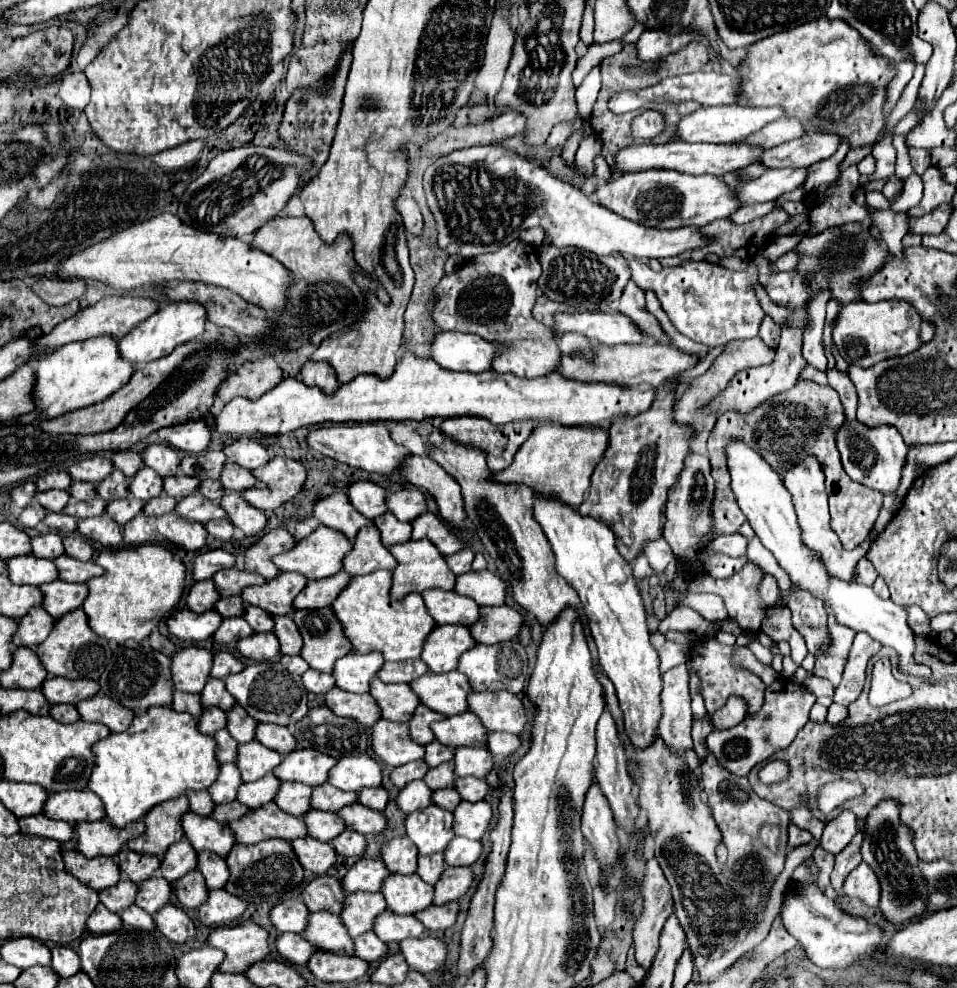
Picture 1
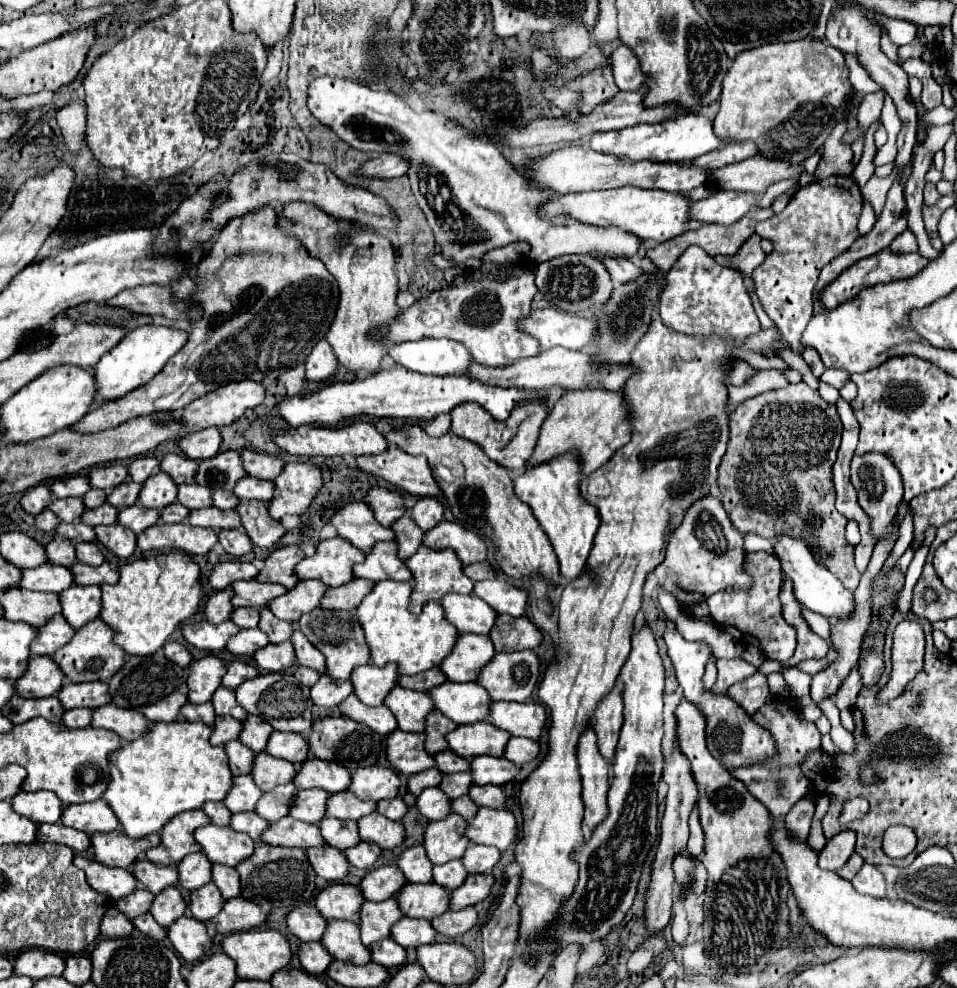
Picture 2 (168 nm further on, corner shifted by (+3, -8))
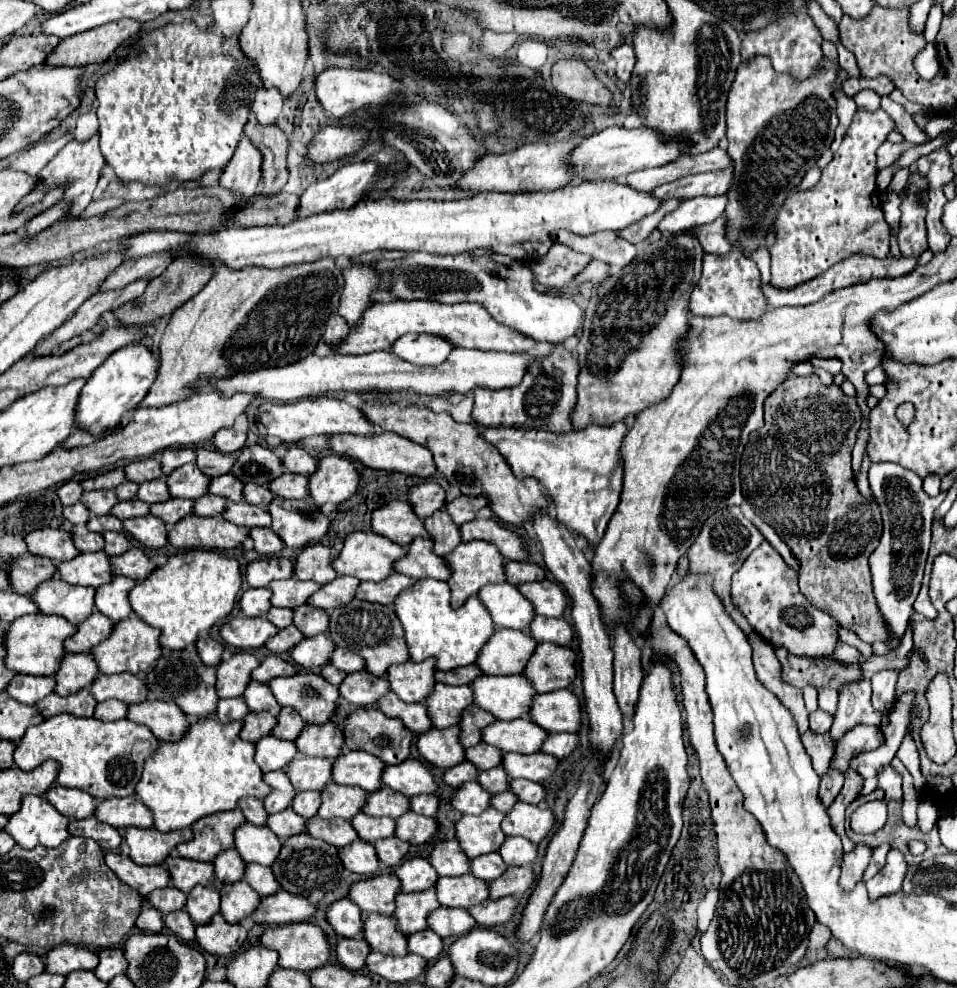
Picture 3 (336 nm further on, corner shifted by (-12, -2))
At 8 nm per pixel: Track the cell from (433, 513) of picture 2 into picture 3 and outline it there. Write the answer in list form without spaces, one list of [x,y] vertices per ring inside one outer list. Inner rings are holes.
[[[458,496],[454,500],[448,500],[444,506],[444,512],[452,518],[452,522],[456,524],[464,524],[476,518],[478,510],[486,508],[488,500],[486,498],[468,498],[468,496]]]

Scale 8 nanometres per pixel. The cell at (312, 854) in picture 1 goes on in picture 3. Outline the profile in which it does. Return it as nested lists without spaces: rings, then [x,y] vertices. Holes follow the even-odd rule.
[[[356,840],[356,842],[340,848],[338,854],[340,854],[340,860],[342,860],[344,868],[350,870],[350,872],[354,872],[354,874],[368,876],[368,874],[374,874],[380,868],[376,850],[368,842]]]

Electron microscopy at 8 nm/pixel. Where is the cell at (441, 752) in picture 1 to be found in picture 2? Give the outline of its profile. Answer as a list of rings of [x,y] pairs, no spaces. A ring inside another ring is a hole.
[[[445,750],[445,752],[439,752],[435,754],[435,762],[437,762],[437,768],[443,772],[443,774],[455,774],[455,772],[467,772],[469,770],[469,760],[451,752],[451,750]]]

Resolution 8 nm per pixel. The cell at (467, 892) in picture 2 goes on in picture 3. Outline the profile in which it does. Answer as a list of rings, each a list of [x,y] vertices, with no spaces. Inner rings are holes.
[[[508,868],[500,878],[488,882],[488,900],[498,900],[512,894],[522,894],[534,880],[532,868]]]

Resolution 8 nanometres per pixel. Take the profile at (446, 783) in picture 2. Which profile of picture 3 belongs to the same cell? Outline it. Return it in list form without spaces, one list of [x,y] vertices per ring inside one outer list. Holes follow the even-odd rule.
[[[494,766],[492,770],[478,772],[476,782],[480,782],[480,786],[484,786],[490,794],[504,792],[508,788],[508,776],[506,776],[506,772],[504,772],[502,766]]]

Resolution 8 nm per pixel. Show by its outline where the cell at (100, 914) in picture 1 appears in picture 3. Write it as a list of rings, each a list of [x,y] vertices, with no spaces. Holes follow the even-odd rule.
[[[144,904],[144,906],[140,908],[138,918],[136,918],[136,928],[142,930],[142,932],[160,932],[160,930],[164,928],[162,914],[160,914],[154,906]]]

